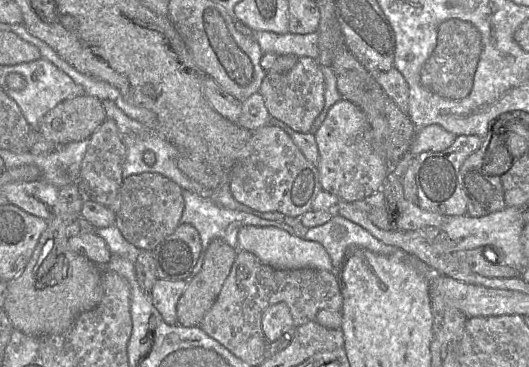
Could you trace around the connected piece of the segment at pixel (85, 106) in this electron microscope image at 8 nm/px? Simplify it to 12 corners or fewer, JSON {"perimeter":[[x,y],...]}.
{"perimeter":[[81,95],[50,110],[35,130],[65,145],[90,138],[106,118]]}

